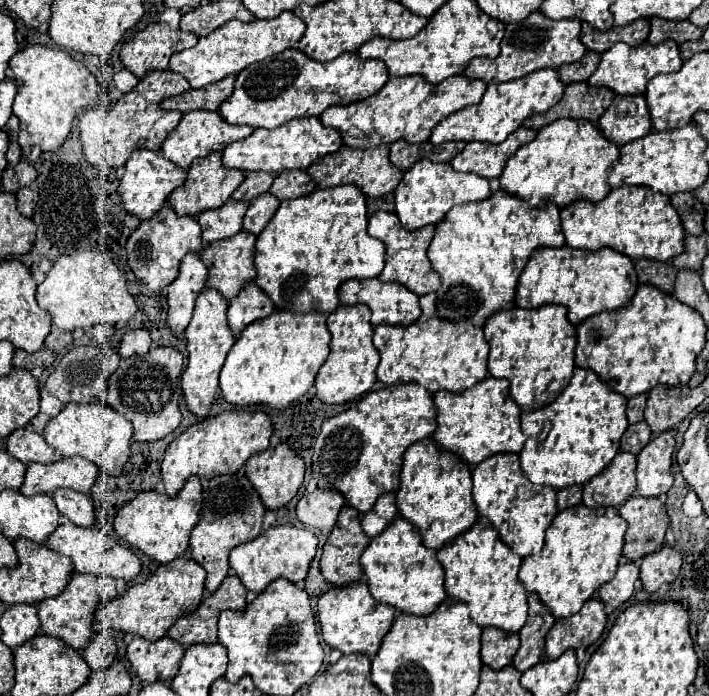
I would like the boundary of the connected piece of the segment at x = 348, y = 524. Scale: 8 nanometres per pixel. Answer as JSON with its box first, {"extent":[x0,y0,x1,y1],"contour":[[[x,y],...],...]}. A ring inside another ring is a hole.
{"extent":[319,506,371,586],"contour":[[[343,506],[319,560],[323,578],[333,586],[361,580],[363,572],[359,558],[369,540],[371,538],[365,536],[361,528],[359,512],[353,506]]]}

